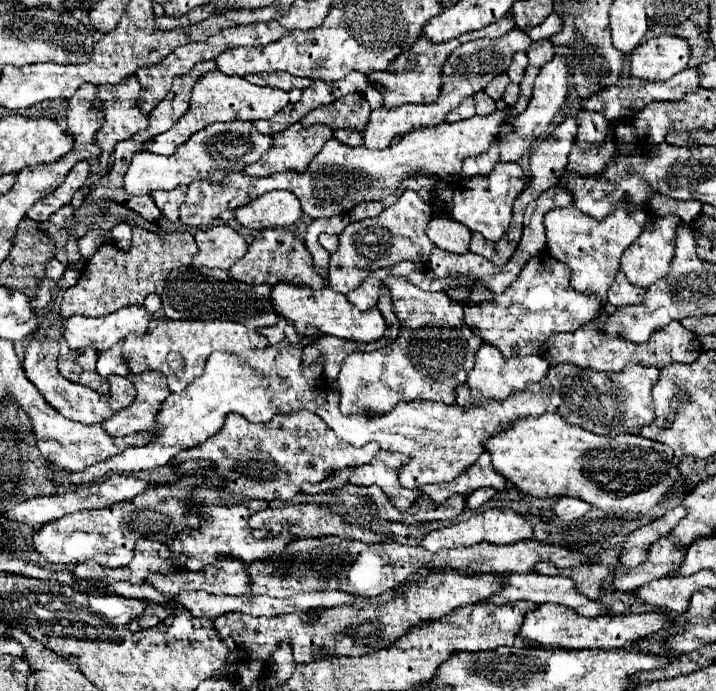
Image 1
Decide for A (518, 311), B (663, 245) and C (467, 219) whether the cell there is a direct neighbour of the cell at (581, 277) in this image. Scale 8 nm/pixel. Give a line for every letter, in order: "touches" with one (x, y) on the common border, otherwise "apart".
A: touches (571, 286)
B: touches (632, 242)
C: apart

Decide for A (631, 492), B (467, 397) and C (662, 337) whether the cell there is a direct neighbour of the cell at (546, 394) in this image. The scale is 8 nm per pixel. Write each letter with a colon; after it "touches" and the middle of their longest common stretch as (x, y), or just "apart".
A: touches (564, 420)
B: touches (505, 398)
C: touches (605, 372)

